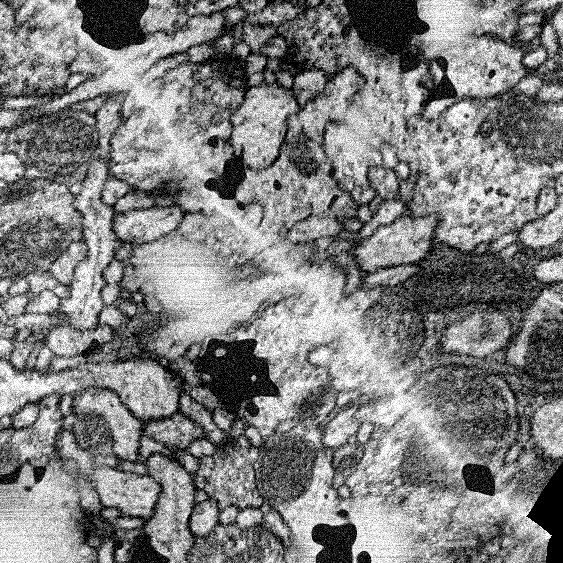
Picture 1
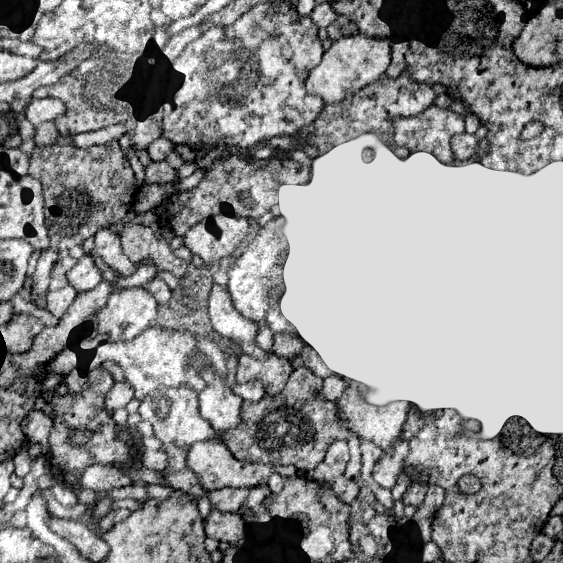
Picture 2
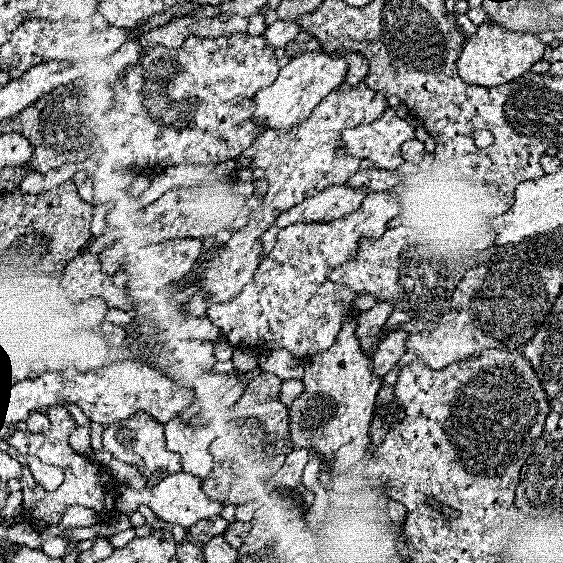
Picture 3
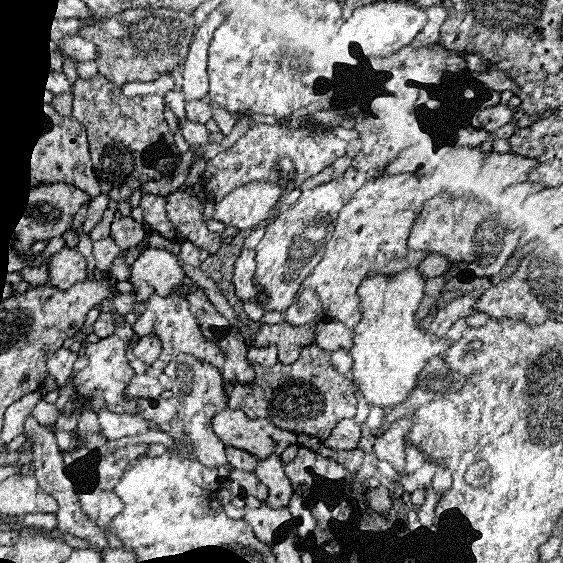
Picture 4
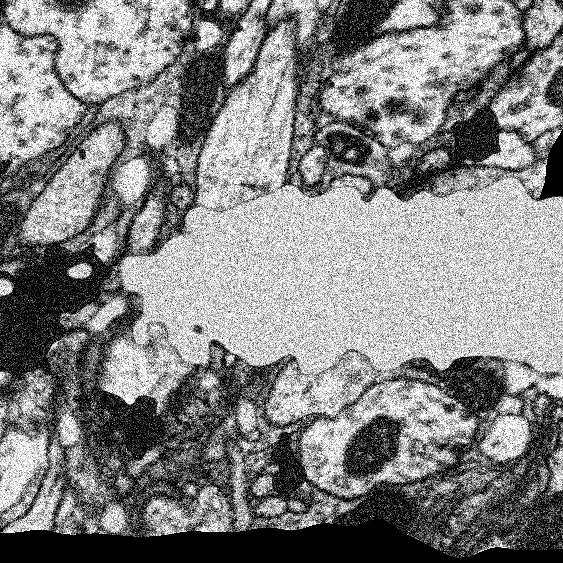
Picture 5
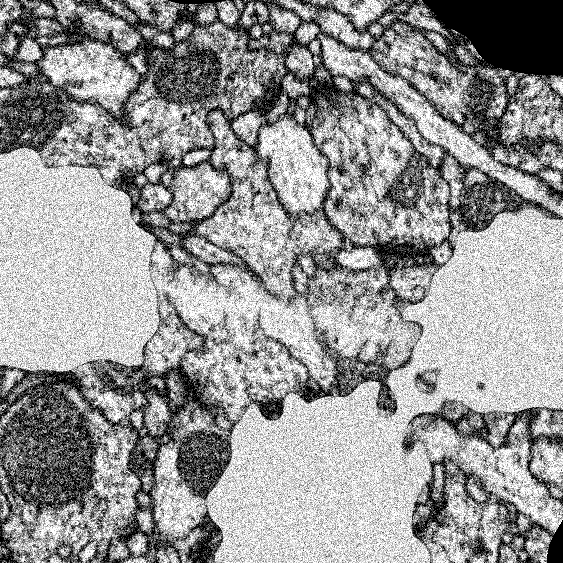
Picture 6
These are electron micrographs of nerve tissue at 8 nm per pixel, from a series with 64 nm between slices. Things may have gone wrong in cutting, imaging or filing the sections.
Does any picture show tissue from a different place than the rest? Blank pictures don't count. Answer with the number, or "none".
5

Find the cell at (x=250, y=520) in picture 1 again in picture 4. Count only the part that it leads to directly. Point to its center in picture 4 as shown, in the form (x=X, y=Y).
(x=258, y=437)

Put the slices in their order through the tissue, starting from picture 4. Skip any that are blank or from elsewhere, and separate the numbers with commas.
4, 2, 3, 6, 1

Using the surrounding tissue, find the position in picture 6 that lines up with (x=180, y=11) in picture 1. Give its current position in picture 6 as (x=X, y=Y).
(x=373, y=46)

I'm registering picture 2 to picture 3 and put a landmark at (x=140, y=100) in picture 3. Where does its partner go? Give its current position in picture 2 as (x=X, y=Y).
(x=194, y=85)

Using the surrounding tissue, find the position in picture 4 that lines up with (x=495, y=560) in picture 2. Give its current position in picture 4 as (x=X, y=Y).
(x=498, y=557)

